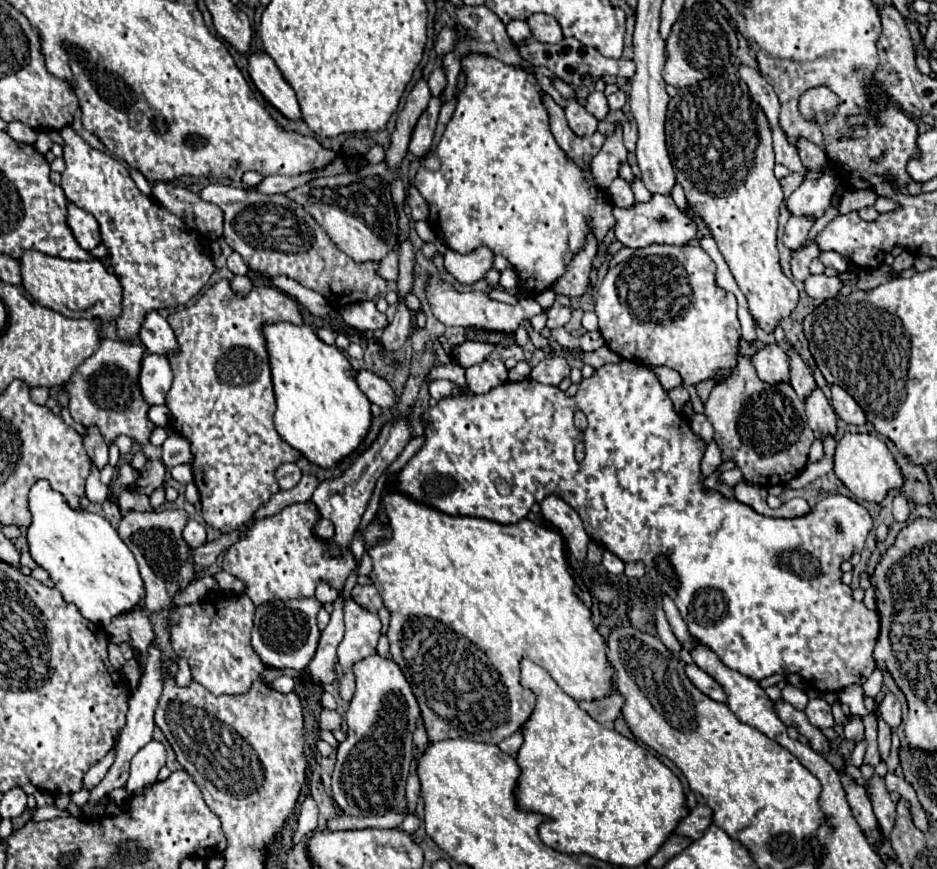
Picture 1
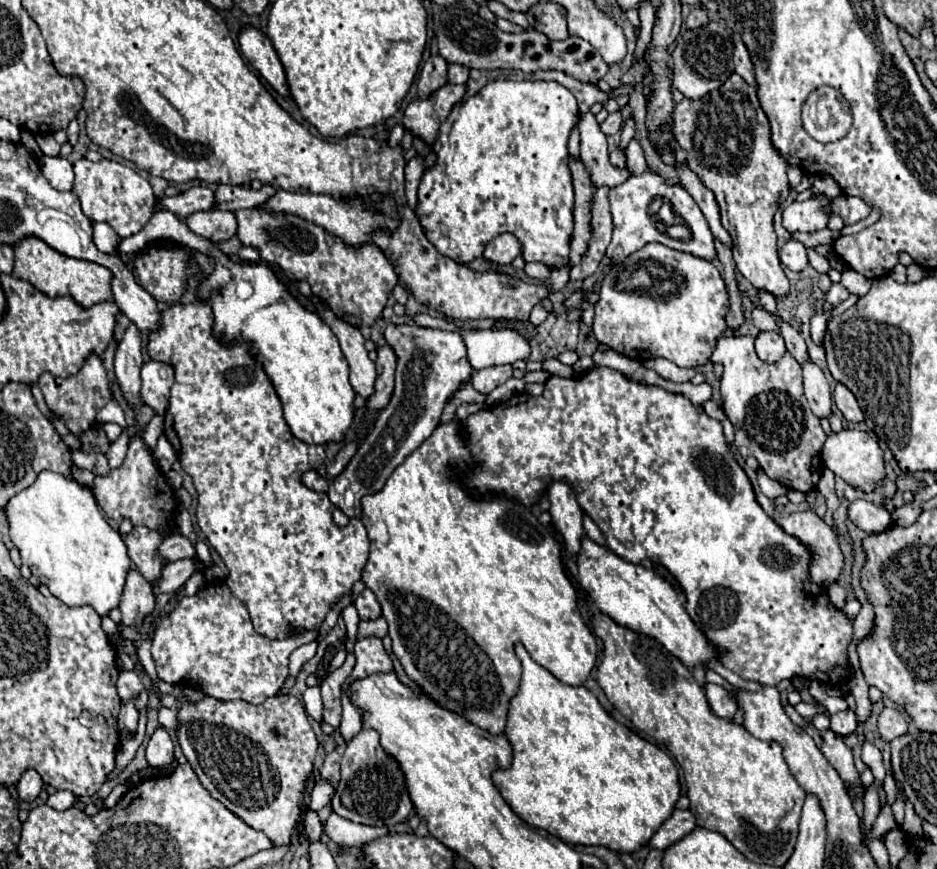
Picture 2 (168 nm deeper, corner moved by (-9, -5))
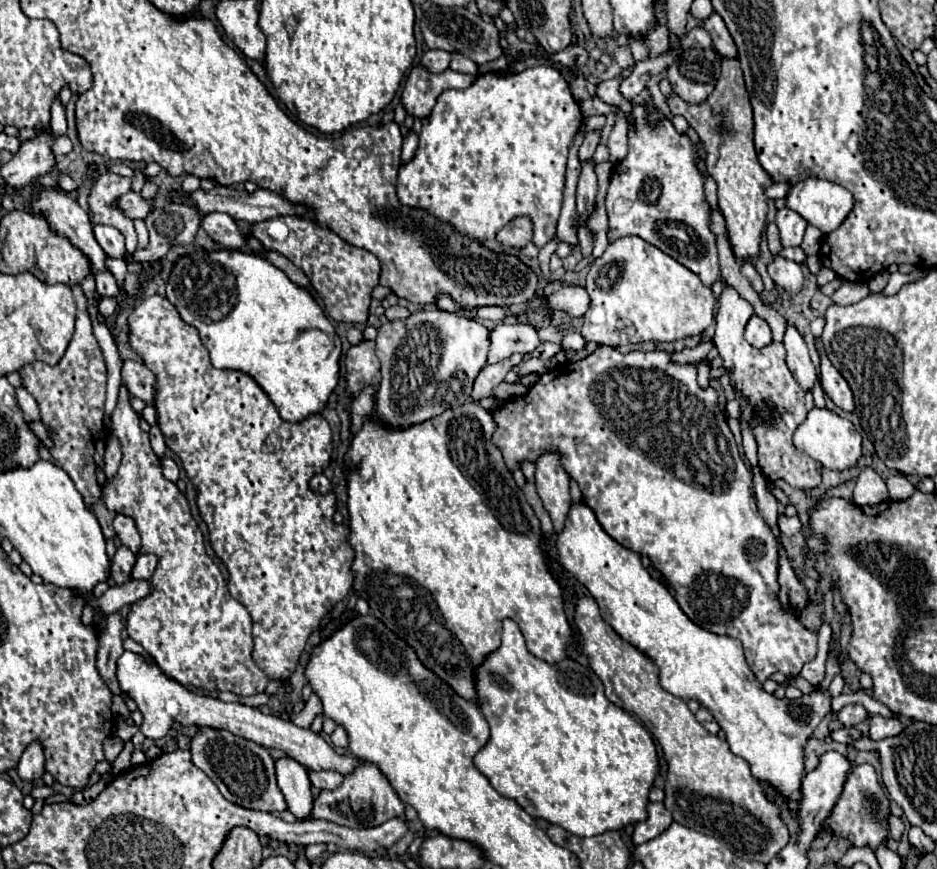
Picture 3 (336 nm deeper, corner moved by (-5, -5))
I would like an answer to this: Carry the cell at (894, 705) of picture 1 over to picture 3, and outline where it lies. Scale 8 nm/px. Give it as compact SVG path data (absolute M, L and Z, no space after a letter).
M880 714L870 718L870 738L874 742L898 736L900 732L902 732L902 724L898 718L884 718Z

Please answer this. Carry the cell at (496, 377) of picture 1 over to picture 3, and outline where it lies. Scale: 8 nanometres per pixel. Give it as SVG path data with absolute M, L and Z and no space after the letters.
M515 353L510 358L504 360L504 362L498 362L498 364L488 364L480 370L476 382L474 382L474 390L472 390L472 400L480 400L480 398L488 398L492 396L492 388L498 386L506 372L513 366L518 365L523 361L523 355Z

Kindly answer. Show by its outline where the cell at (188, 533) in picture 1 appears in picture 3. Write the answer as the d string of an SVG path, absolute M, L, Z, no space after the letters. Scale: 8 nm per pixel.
M140 554L138 562L136 562L134 570L132 570L132 576L140 578L140 580L150 580L156 566L158 566L158 556L156 554Z

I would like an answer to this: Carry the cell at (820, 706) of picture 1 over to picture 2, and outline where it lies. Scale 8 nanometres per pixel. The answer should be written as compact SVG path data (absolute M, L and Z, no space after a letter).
M844 710L844 712L838 712L838 714L834 714L832 718L830 718L830 730L834 732L834 734L838 734L838 736L848 736L848 734L852 734L854 730L856 730L856 712L854 710Z

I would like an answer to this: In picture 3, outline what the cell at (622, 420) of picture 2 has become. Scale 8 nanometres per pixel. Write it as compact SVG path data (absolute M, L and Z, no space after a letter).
M600 346L594 354L586 356L584 360L578 362L568 362L562 366L552 368L550 372L546 372L544 376L540 376L540 380L520 398L512 398L508 402L504 402L500 408L496 408L492 412L492 418L496 422L496 432L492 436L492 444L496 448L500 448L504 462L508 466L510 472L514 472L516 468L522 466L524 460L530 462L538 462L538 458L544 452L554 452L560 456L560 462L564 466L564 470L568 472L568 476L572 480L578 482L582 496L584 496L584 504L588 508L594 510L596 518L600 520L600 526L604 528L604 532L608 536L612 536L618 544L622 544L624 548L640 554L640 556L648 556L652 566L658 568L664 578L672 584L674 592L676 592L676 602L680 604L680 608L684 610L684 614L698 624L700 628L714 632L714 634L726 634L730 638L736 638L742 642L744 646L744 654L746 654L746 662L750 666L750 670L754 672L756 680L764 682L770 674L774 672L782 672L786 676L790 674L800 674L802 666L812 662L816 658L816 640L818 634L810 632L798 616L786 612L778 600L778 592L780 592L780 584L778 584L778 540L772 534L770 526L764 522L762 514L758 512L756 506L756 494L754 494L754 486L752 486L752 476L748 472L748 468L744 466L734 436L726 424L724 414L718 408L718 398L716 392L712 388L702 390L696 382L696 366L678 366L670 360L668 352L662 350L654 350L654 352L642 352L642 350L634 350L628 354L618 352L616 348L610 346Z

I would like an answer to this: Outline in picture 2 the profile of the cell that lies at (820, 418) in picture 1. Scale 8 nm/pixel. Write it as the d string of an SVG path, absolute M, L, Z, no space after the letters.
M806 360L802 364L802 376L804 376L804 396L808 398L812 412L818 418L828 418L832 412L832 394L824 378L824 372L812 360Z

